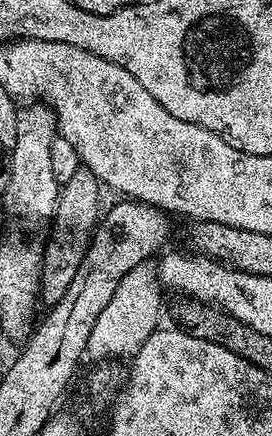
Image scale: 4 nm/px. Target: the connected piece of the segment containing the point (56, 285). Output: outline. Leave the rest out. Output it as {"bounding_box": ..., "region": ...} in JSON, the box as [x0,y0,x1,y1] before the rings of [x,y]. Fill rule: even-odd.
{"bounding_box":[39,167,101,306],"region":[[[80,167],[68,183],[60,186],[58,205],[49,227],[49,239],[46,238],[44,244],[43,270],[39,276],[39,296],[44,306],[53,306],[72,292],[79,276],[79,267],[101,216],[101,191],[101,182],[86,167]]]}

